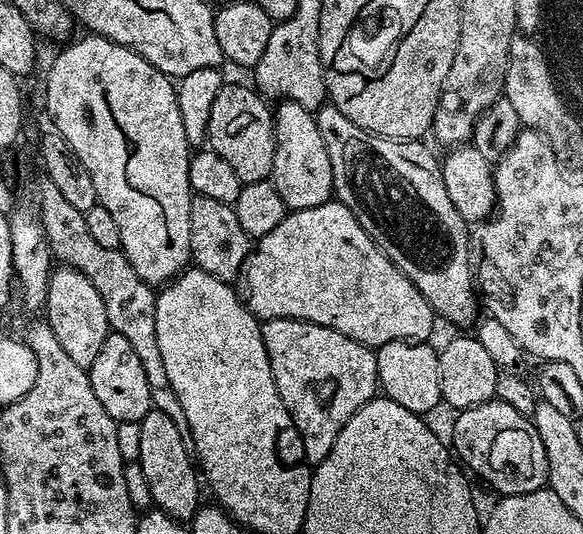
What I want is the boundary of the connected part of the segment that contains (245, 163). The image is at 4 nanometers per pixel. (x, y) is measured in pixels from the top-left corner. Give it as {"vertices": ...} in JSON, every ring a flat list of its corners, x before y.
{"vertices":[[226,82,216,94,216,102,212,102,212,114,208,114,209,151,220,154,243,184,270,180,274,161,274,113,271,105,265,103,269,104,253,87]]}

